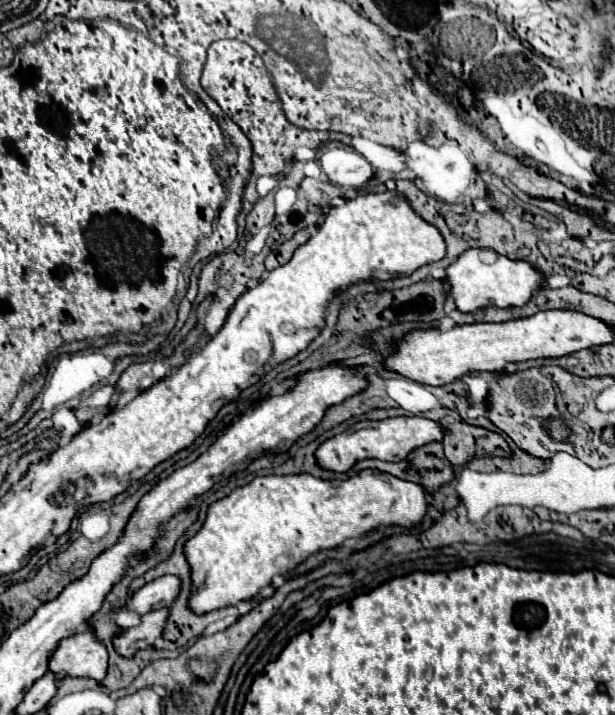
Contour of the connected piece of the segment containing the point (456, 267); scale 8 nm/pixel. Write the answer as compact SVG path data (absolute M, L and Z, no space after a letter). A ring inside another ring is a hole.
M468 249L454 265L446 269L446 281L454 295L456 307L464 313L480 307L520 307L546 281L546 275L524 259L508 259L494 249Z

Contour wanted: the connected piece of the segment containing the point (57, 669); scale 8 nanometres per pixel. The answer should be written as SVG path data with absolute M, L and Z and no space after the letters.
M86 631L62 639L50 655L48 667L58 677L70 675L102 681L106 677L108 653L104 645L98 643L90 631Z

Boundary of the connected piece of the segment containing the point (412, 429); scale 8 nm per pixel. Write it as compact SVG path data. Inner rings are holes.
M392 417L382 421L360 421L346 429L340 435L326 439L314 453L316 463L334 473L348 473L362 459L380 459L380 461L404 461L410 451L428 445L432 441L442 441L442 427L424 417Z

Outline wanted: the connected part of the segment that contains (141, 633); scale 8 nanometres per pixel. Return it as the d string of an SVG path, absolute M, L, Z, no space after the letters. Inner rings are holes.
M168 609L150 611L150 613L142 615L142 619L136 627L120 629L120 633L116 633L112 637L116 653L120 653L126 659L132 659L140 649L152 647L154 641L162 635L166 615L168 615Z

